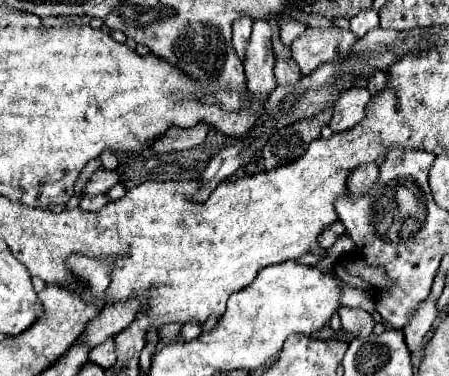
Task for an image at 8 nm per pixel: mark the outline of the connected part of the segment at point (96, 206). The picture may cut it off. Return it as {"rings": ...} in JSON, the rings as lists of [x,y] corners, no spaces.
{"rings":[[[102,194],[102,196],[82,196],[80,208],[86,210],[86,212],[96,212],[96,210],[100,210],[106,202],[108,202],[108,198],[106,198],[104,194]]]}

